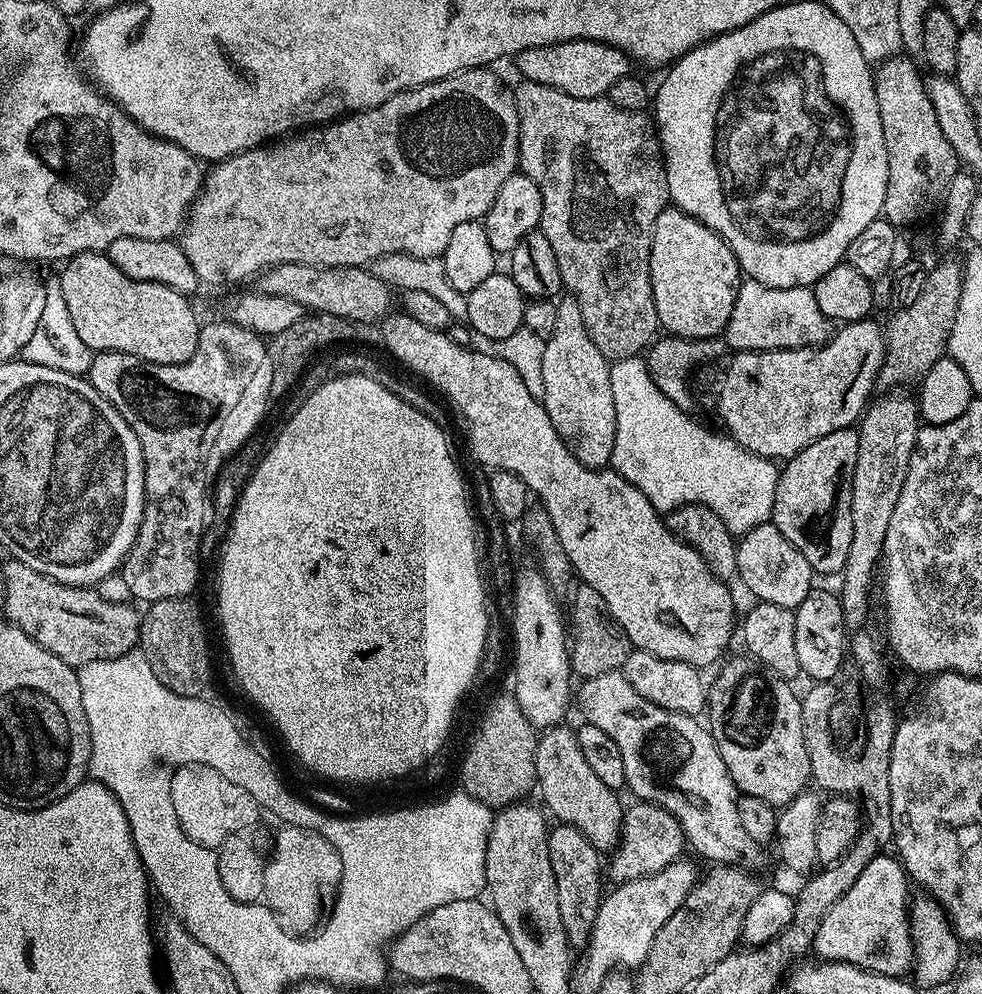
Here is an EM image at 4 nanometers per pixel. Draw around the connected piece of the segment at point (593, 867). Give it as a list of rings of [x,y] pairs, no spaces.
[[[557,823],[548,833],[550,862],[554,866],[554,884],[558,890],[558,914],[562,914],[562,926],[573,949],[580,950],[587,945],[594,918],[598,918],[602,891],[602,853],[573,824]]]

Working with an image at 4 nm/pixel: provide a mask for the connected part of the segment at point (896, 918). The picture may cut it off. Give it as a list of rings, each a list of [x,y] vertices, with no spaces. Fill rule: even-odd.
[[[895,855],[876,856],[874,862],[870,862],[870,866],[862,870],[858,882],[854,882],[854,886],[850,886],[850,890],[846,890],[846,894],[842,894],[842,898],[838,898],[834,906],[830,906],[826,918],[822,918],[822,926],[818,926],[818,934],[812,943],[815,955],[820,955],[819,959],[824,962],[853,964],[883,976],[907,977],[914,968],[908,884],[910,885],[910,877]]]

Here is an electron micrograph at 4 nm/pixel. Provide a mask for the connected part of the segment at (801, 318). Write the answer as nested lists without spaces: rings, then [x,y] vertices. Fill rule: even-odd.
[[[745,279],[736,295],[734,310],[730,310],[730,322],[724,327],[722,339],[729,349],[736,352],[772,352],[775,348],[814,348],[823,344],[829,335],[830,321],[822,310],[818,310],[811,287],[766,288],[757,280]]]

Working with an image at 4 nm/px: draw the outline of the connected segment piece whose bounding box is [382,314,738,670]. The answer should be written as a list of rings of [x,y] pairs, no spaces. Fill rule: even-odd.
[[[403,314],[385,316],[382,327],[384,327],[384,344],[388,347],[389,354],[398,363],[405,364],[414,375],[421,376],[428,384],[433,384],[464,415],[464,420],[468,423],[468,444],[472,447],[477,462],[485,464],[485,469],[488,470],[506,470],[510,474],[518,474],[518,478],[522,478],[522,482],[526,482],[529,493],[535,499],[536,496],[540,499],[537,500],[539,507],[543,508],[544,513],[550,518],[550,522],[558,534],[558,542],[562,546],[566,558],[572,563],[573,573],[577,577],[580,575],[579,579],[583,583],[594,586],[594,590],[598,590],[598,594],[602,594],[602,602],[606,602],[606,610],[615,618],[616,625],[626,634],[626,638],[631,642],[633,649],[649,652],[658,658],[681,660],[687,664],[693,664],[695,668],[701,670],[707,669],[707,664],[714,663],[713,665],[715,665],[725,655],[723,652],[727,650],[728,643],[732,640],[732,631],[735,628],[737,631],[738,628],[738,612],[736,616],[736,604],[732,601],[732,592],[728,589],[729,585],[708,569],[706,562],[698,554],[698,550],[694,550],[686,541],[678,540],[664,525],[664,516],[657,512],[653,504],[646,498],[646,494],[642,494],[642,490],[638,490],[633,484],[626,482],[626,478],[622,478],[617,472],[588,468],[582,462],[578,462],[578,458],[574,458],[572,451],[562,442],[558,430],[554,430],[554,422],[550,422],[550,414],[546,414],[543,403],[537,397],[532,396],[530,390],[526,390],[522,378],[518,375],[518,370],[514,370],[514,366],[510,366],[510,362],[498,358],[491,351],[475,352],[475,347],[452,342],[447,331],[430,330],[426,326],[422,326],[422,322]]]

